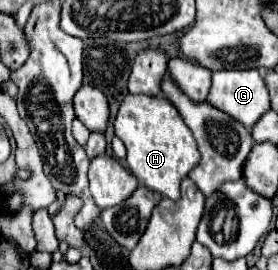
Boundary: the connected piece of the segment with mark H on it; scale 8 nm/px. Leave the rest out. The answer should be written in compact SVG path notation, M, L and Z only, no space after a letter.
M129 93L119 107L115 135L127 147L127 165L131 173L151 191L177 201L181 179L187 177L187 173L199 163L201 155L197 151L191 129L185 125L173 103L157 95L149 97Z

